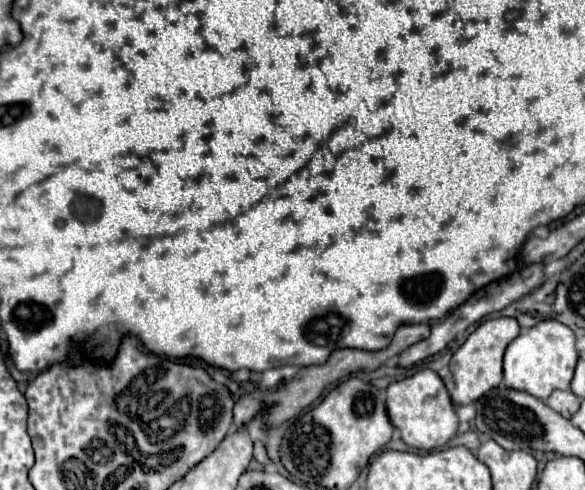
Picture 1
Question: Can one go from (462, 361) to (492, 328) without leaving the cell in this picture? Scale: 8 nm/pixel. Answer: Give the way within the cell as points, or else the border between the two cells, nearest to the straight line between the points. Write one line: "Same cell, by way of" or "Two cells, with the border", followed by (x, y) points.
Same cell, by way of (465, 355)

